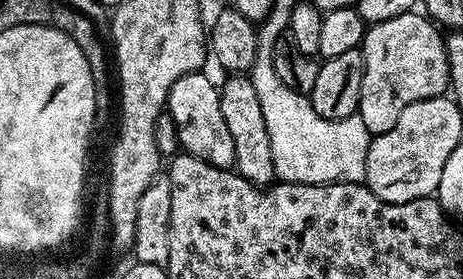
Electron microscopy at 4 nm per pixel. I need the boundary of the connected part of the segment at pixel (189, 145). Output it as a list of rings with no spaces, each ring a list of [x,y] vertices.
[[[201,71],[182,75],[182,79],[178,79],[174,87],[170,87],[166,111],[174,119],[183,152],[219,169],[226,169],[234,166],[234,139],[226,127],[226,119],[222,116],[217,82],[212,82],[206,74],[207,72]]]

